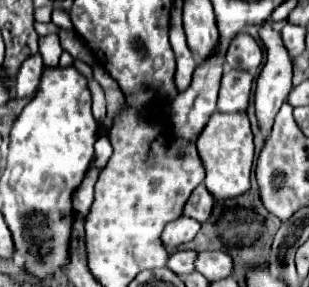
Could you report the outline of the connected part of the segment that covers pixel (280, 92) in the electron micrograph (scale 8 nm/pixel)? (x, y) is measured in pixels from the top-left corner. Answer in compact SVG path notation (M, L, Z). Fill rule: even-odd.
M262 28L260 38L266 44L268 56L256 80L254 108L256 108L258 128L266 140L270 136L278 108L292 90L292 60L286 48L282 46L280 32L276 32L274 28Z

